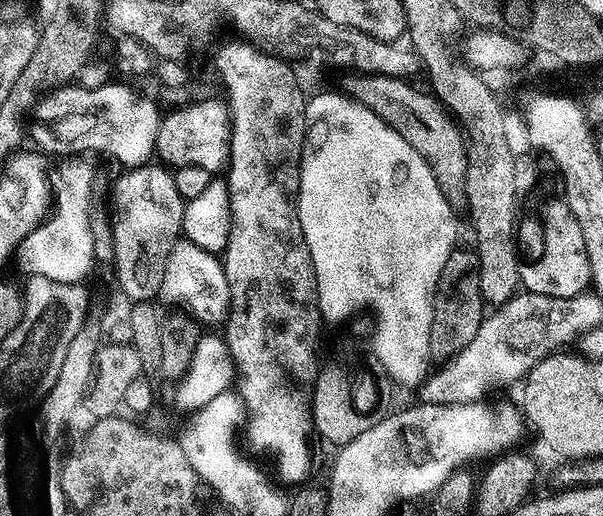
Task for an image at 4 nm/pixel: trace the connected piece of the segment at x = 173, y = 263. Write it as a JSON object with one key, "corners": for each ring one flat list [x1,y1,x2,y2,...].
{"corners":[[180,239,169,251,169,263,165,263,165,275,158,291,160,298,164,297,173,304,187,305,186,310,196,322,204,321,207,325,215,325,224,320,227,310,231,307,229,283,223,270,222,260,216,254,197,247,197,243]]}

